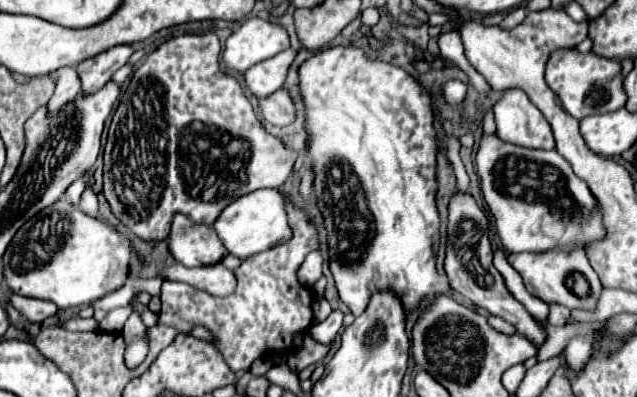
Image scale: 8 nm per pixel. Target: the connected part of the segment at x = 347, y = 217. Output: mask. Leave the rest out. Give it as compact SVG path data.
M329 47L311 59L307 59L299 67L299 83L301 83L301 93L305 99L307 107L307 155L313 163L315 169L315 197L317 197L317 207L325 217L325 229L329 235L329 265L331 273L335 277L335 285L339 291L341 301L351 309L355 317L359 317L365 311L365 305L369 303L369 293L373 289L393 289L407 313L415 309L423 299L429 299L433 295L449 291L447 277L439 275L435 269L435 253L433 253L433 241L439 239L439 213L435 207L435 167L437 167L437 149L435 149L435 129L433 129L433 113L429 105L429 93L401 67L385 63L385 61L371 61L367 55L357 49L357 47Z

